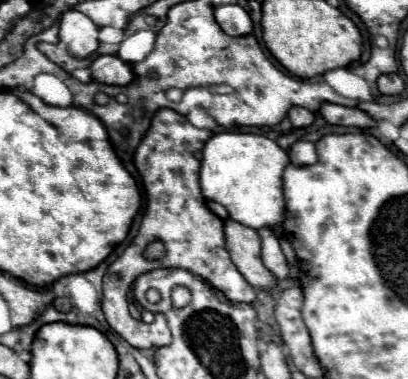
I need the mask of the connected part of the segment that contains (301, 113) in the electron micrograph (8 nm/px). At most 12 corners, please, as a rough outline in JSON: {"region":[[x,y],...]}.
{"region":[[305,107],[289,111],[293,127],[309,127],[313,113]]}

